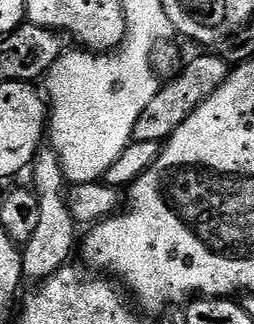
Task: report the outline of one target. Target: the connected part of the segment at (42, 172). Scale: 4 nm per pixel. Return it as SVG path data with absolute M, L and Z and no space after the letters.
M41 150L37 152L34 163L31 165L32 172L31 183L34 185L34 191L40 198L40 209L38 210L38 226L31 236L30 242L22 246L20 257L24 267L25 277L32 282L39 282L47 276L52 276L59 268L65 267L68 260L78 248L78 225L72 219L68 203L64 199L64 189L66 181L64 171L62 170L56 153L51 150Z

